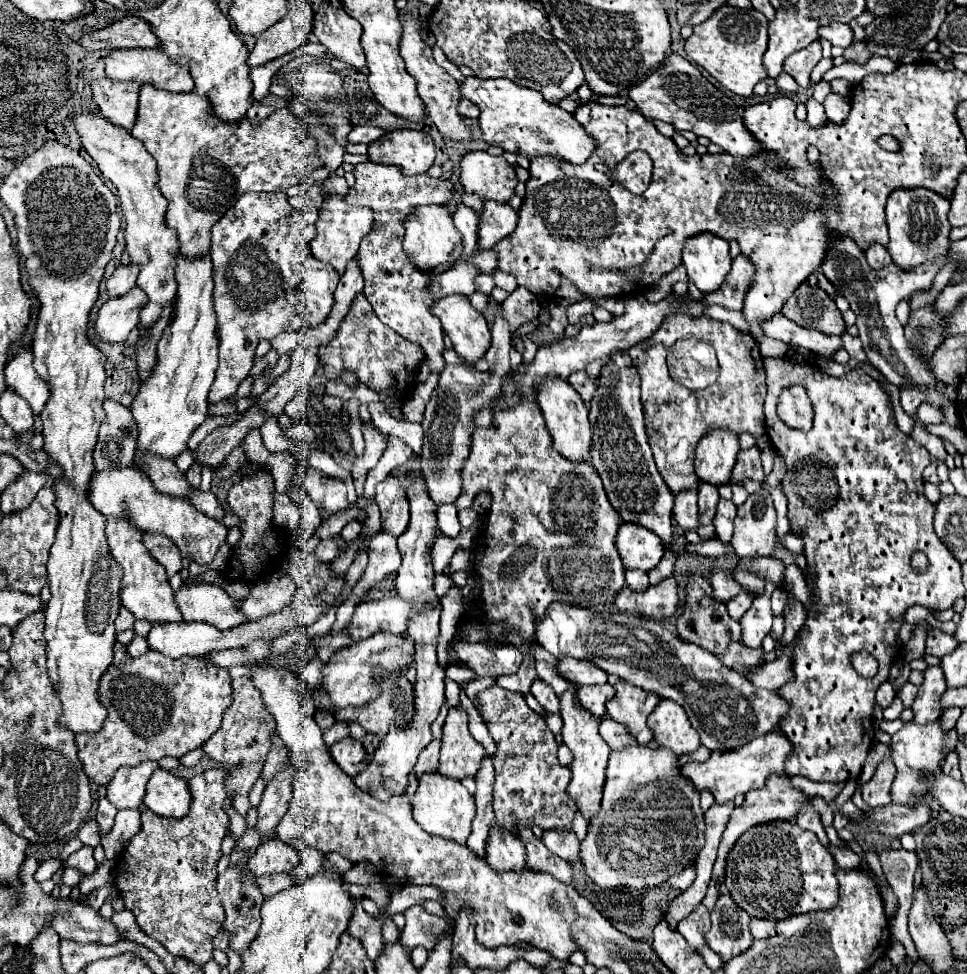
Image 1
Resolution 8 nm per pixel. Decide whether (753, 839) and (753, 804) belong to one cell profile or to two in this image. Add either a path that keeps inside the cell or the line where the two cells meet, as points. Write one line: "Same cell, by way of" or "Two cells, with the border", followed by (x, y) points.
Two cells, with the border (724, 890), (723, 883), (728, 854), (744, 832), (747, 832), (752, 826), (756, 826), (756, 824), (773, 821), (795, 821)

